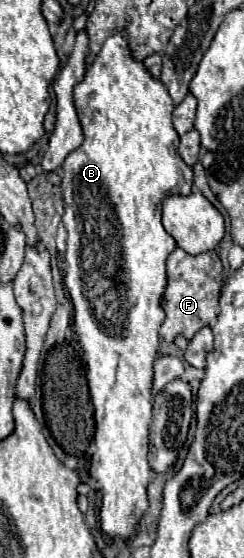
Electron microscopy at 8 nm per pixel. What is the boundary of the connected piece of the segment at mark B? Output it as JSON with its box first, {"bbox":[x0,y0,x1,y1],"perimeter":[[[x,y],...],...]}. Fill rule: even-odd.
{"bbox":[63,33,193,539],"perimeter":[[[125,33],[107,37],[101,53],[87,67],[85,79],[75,87],[75,107],[85,141],[63,163],[63,199],[67,229],[65,287],[75,307],[75,333],[83,347],[87,385],[95,409],[95,437],[89,473],[97,479],[103,495],[99,525],[109,537],[131,539],[135,527],[149,507],[147,485],[151,469],[147,463],[149,423],[153,407],[153,361],[159,347],[159,327],[165,319],[163,301],[167,287],[165,261],[177,247],[161,225],[161,203],[167,195],[189,195],[193,169],[177,153],[179,135],[171,123],[173,101],[159,79],[153,79],[143,63],[133,61]]]}

